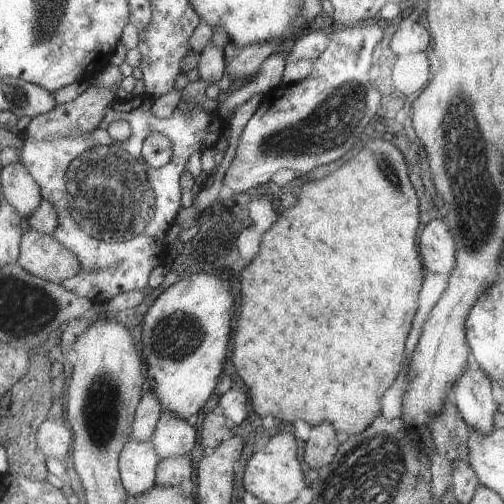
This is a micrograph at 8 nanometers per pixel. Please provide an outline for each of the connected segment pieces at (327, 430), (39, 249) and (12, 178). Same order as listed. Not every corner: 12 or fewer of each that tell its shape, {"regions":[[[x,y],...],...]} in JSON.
{"regions":[[[331,422],[311,428],[303,458],[319,470],[333,462],[339,438]],[[23,236],[19,264],[63,284],[83,270],[55,236]],[[23,164],[3,170],[7,202],[31,222],[43,188]]]}

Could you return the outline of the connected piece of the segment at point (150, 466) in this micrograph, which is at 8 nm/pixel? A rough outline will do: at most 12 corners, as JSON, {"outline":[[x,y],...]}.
{"outline":[[151,442],[127,444],[121,476],[127,494],[155,488],[161,460]]}

